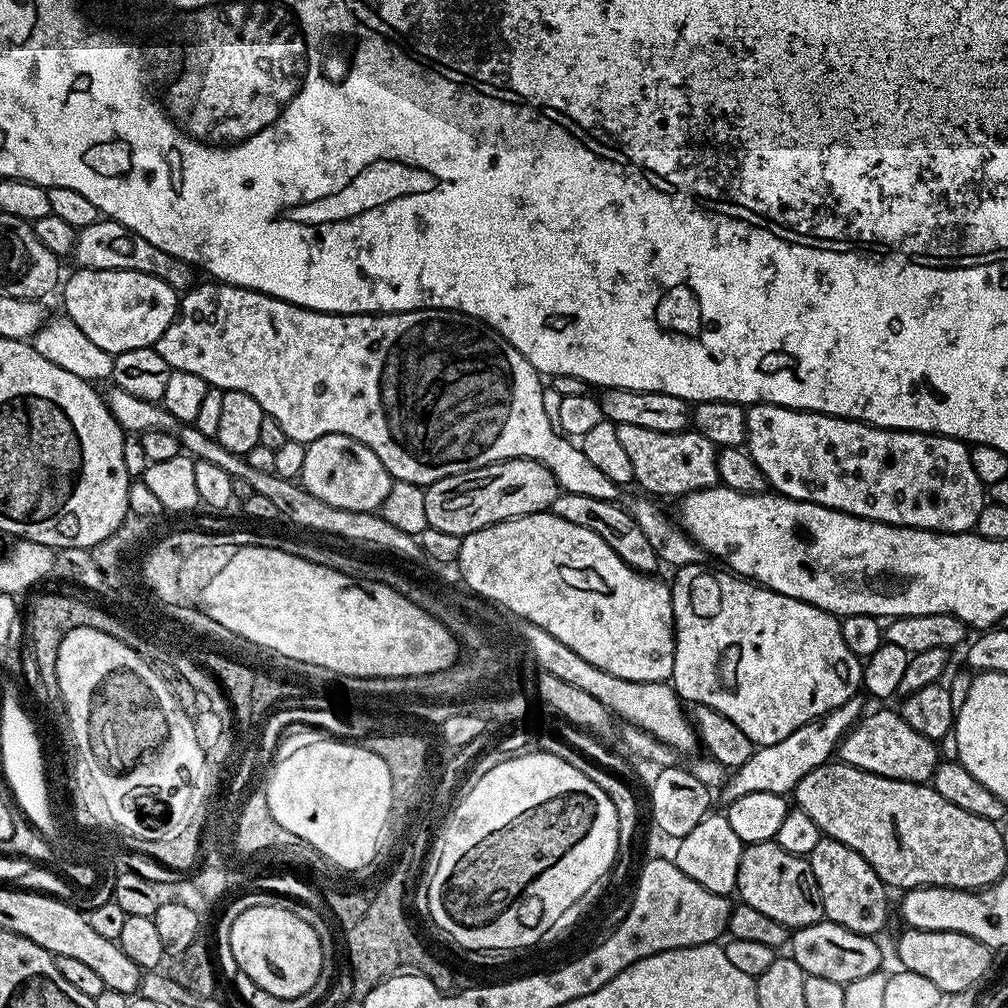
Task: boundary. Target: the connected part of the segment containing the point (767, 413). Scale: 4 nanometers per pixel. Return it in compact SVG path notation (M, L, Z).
M754 404L746 411L748 439L746 451L750 458L762 470L769 485L779 495L789 496L792 500L805 500L811 504L821 504L851 516L860 516L863 520L877 520L879 524L893 524L899 528L927 528L929 532L955 532L968 534L975 529L978 514L982 514L986 503L986 485L974 474L974 466L970 466L970 448L962 440L951 440L949 436L935 436L933 432L907 432L893 428L876 428L873 424L863 424L857 420L847 420L837 416L827 416L821 412L803 412L797 408L787 408L777 404Z

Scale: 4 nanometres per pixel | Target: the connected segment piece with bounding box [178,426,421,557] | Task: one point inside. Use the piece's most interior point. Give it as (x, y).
(291, 500)

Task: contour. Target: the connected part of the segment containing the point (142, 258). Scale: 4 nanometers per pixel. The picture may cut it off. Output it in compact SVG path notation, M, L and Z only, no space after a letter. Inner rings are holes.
M101 218L95 224L79 229L76 234L75 263L90 270L138 270L142 274L150 274L154 278L162 278L177 294L183 294L193 287L193 265L182 258L174 258L166 254L166 250L158 250L154 242L146 242L142 234L122 226L116 220Z

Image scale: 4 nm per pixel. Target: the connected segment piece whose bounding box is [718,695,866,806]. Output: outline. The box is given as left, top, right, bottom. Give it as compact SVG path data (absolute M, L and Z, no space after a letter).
M859 695L851 696L849 700L842 702L842 706L804 723L798 730L794 730L793 734L787 735L782 742L757 747L747 762L727 777L719 789L719 800L721 798L722 804L727 806L750 793L772 793L781 796L793 793L798 782L810 770L827 763L833 757L845 734L865 715L866 707L864 708L860 699Z

